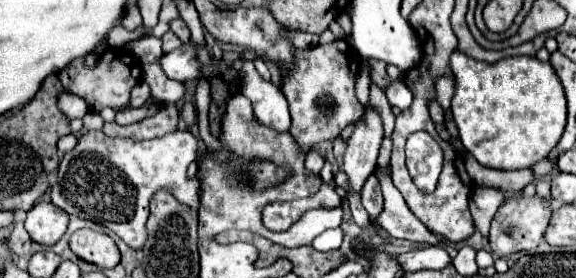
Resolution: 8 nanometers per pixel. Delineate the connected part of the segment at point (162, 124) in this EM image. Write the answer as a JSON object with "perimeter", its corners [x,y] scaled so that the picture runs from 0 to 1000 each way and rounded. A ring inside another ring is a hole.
{"perimeter":[[[281,371],[281,399],[260,428],[250,428],[247,442],[233,442],[233,450],[205,450],[205,442],[184,442],[181,450],[181,478],[188,493],[222,493],[222,500],[267,500],[267,493],[281,493],[295,471],[306,471],[309,457],[309,392],[302,371]]]}

